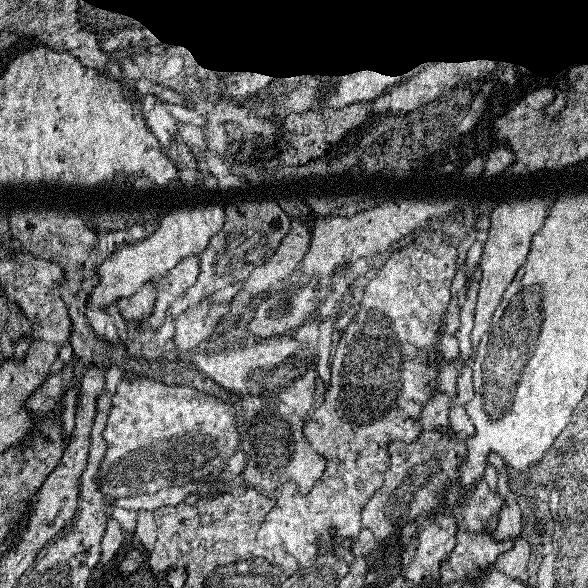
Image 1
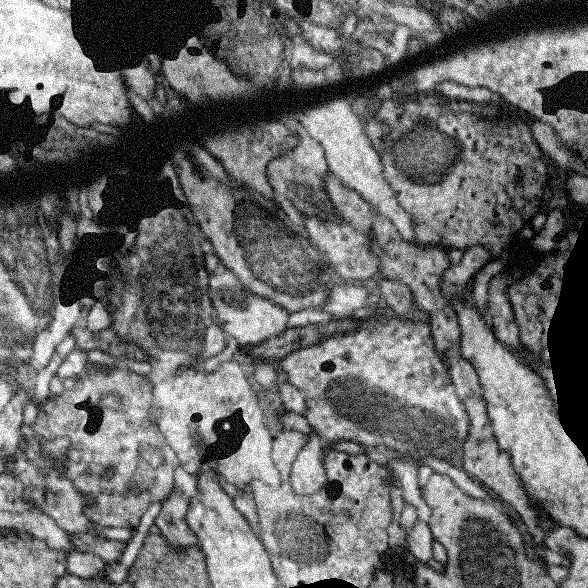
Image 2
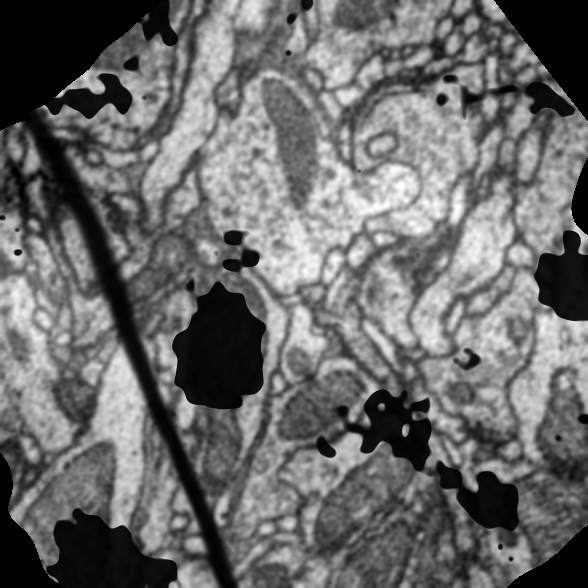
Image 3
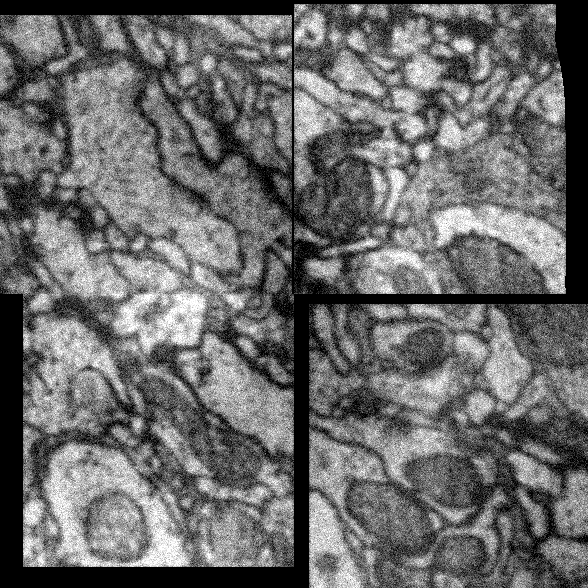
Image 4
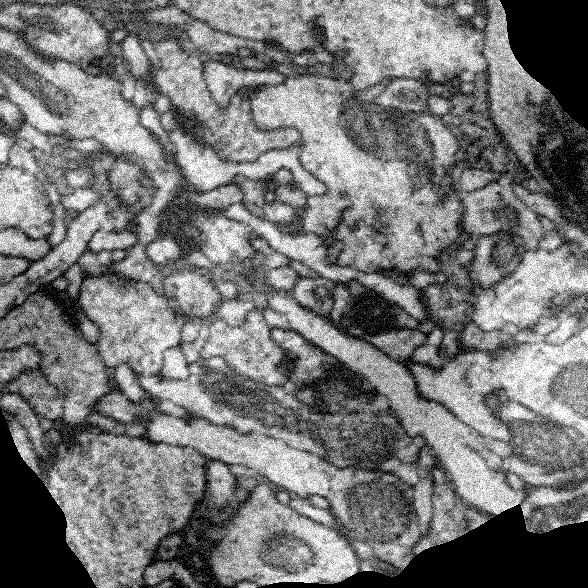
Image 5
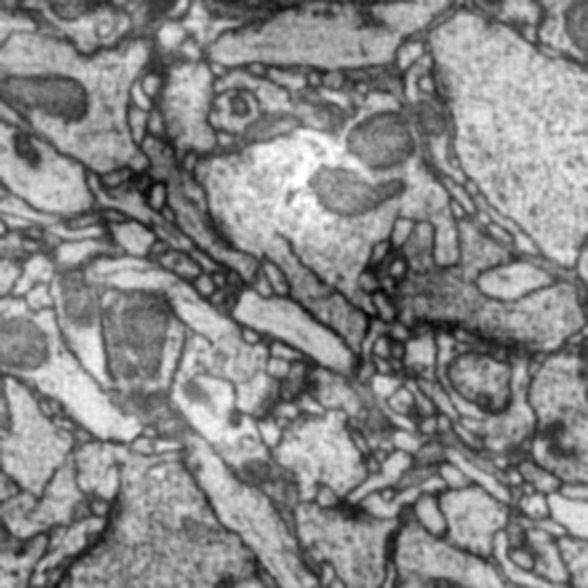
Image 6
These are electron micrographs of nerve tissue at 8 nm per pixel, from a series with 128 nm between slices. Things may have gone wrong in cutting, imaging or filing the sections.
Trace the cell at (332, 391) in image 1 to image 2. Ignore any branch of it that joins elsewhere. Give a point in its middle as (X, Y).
(163, 302)

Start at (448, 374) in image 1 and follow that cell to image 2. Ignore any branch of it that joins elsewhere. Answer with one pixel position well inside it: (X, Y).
(100, 318)

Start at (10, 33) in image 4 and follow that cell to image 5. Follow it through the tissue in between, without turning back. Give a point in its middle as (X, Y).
(6, 117)

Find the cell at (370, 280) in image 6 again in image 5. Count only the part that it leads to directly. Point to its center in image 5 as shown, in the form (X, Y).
(232, 134)

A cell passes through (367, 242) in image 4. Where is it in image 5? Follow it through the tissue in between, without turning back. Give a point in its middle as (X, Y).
(471, 178)

